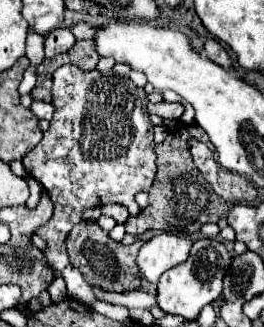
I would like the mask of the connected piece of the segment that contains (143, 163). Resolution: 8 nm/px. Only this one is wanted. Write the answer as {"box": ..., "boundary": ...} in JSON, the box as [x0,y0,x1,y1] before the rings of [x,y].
{"box":[23,64,155,272],"boundary":[[[65,64],[53,74],[53,106],[55,116],[47,132],[43,132],[41,142],[29,150],[23,158],[25,170],[49,192],[51,202],[55,204],[53,216],[47,224],[37,230],[47,242],[45,258],[55,272],[61,272],[69,264],[69,256],[65,250],[65,238],[75,224],[81,220],[81,212],[85,208],[103,206],[105,202],[125,204],[129,216],[137,216],[141,208],[135,202],[137,192],[147,192],[155,178],[155,142],[153,142],[153,124],[147,112],[147,94],[143,88],[135,86],[127,76],[103,74],[99,70],[83,72],[73,64]]]}

